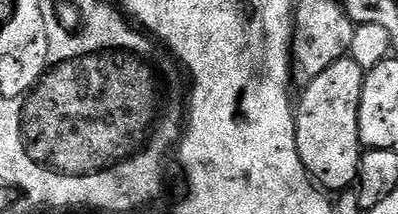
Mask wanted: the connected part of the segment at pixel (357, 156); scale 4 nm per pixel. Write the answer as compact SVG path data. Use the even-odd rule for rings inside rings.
M347 56L336 60L332 68L324 68L324 72L320 72L320 76L316 76L316 80L312 80L312 84L308 84L301 91L302 99L299 102L297 99L294 123L296 124L296 144L300 152L300 160L311 178L323 191L349 191L358 181L358 169L364 149L358 131L358 117L360 116L360 96L365 79L366 76L360 64L356 64L356 60Z

